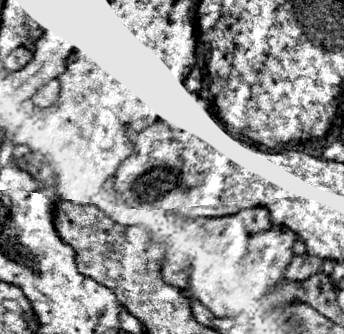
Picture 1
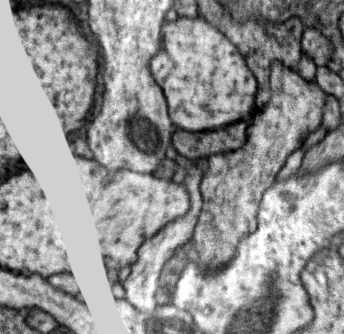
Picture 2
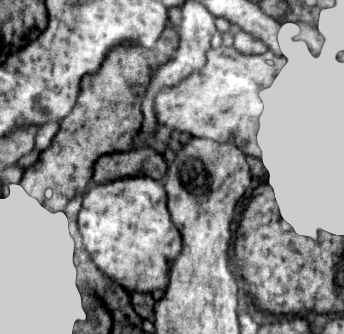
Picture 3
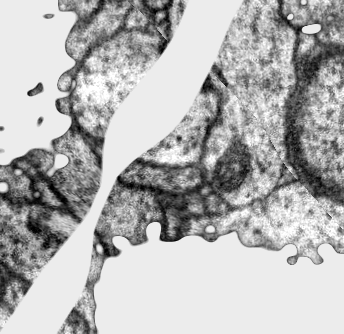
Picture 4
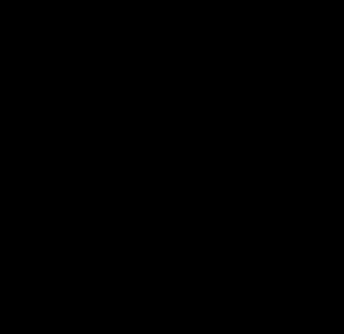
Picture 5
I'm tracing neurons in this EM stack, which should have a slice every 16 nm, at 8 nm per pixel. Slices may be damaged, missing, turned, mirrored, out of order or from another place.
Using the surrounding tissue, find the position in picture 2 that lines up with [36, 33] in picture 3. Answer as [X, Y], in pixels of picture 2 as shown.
[309, 268]

